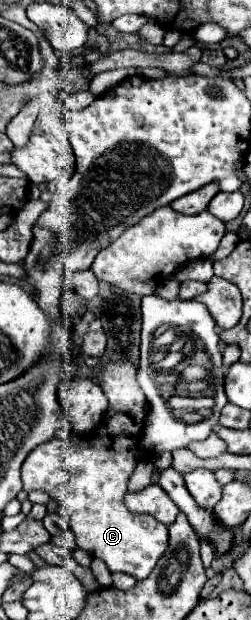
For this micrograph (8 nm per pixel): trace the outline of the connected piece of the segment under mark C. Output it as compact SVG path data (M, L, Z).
M128 359L108 361L98 373L98 385L108 397L104 423L94 435L74 441L54 437L26 457L22 463L24 491L46 491L57 501L57 512L76 535L76 545L92 557L102 559L112 573L128 573L146 579L168 547L168 527L148 515L134 515L124 505L124 493L134 467L150 453L140 451L140 435L148 415L148 401L136 381L136 365Z

